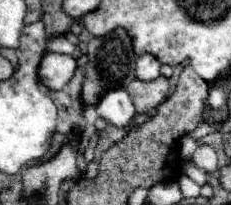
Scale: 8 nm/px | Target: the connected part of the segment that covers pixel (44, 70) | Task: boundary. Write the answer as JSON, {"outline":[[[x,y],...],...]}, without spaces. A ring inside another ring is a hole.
{"outline":[[[47,53],[39,65],[39,79],[49,89],[63,89],[77,69],[77,61],[71,55]]]}

